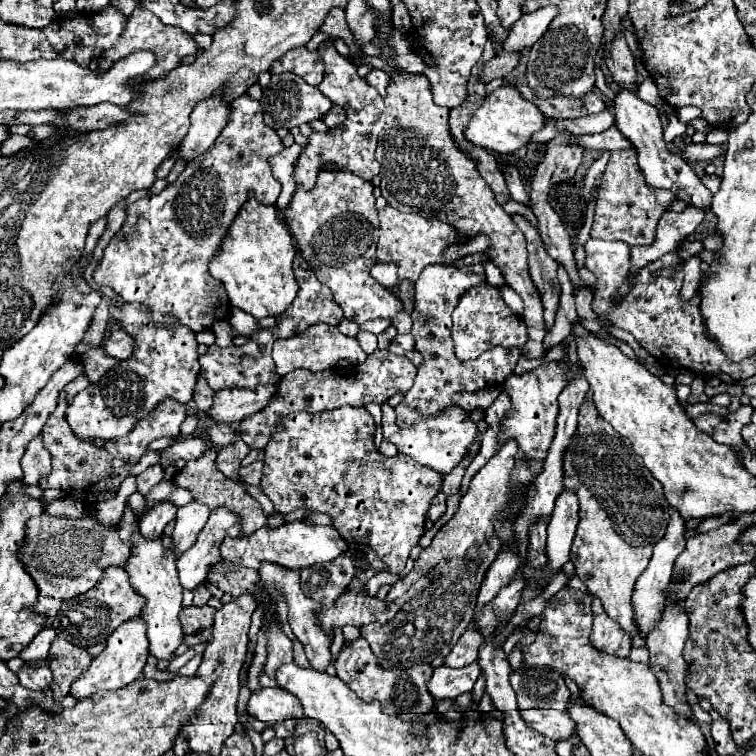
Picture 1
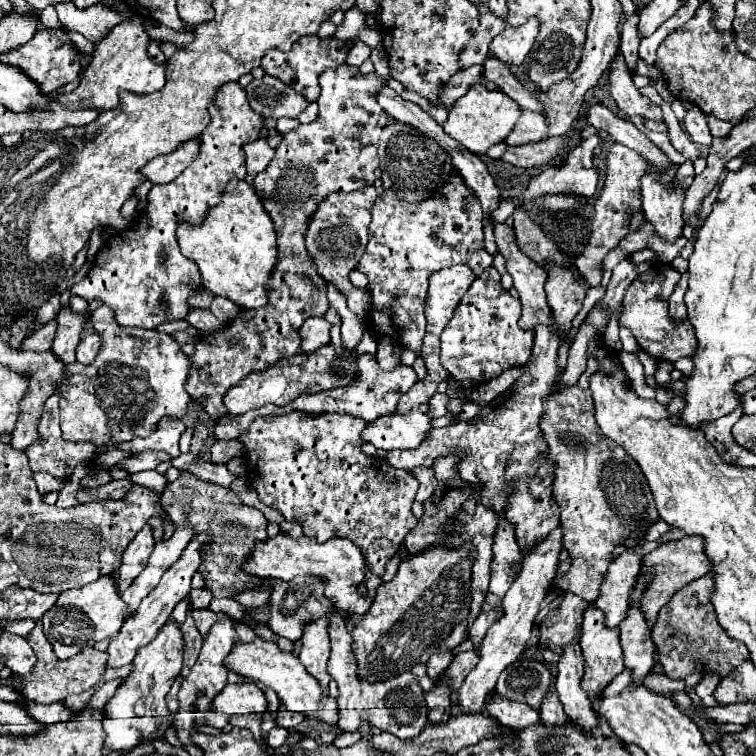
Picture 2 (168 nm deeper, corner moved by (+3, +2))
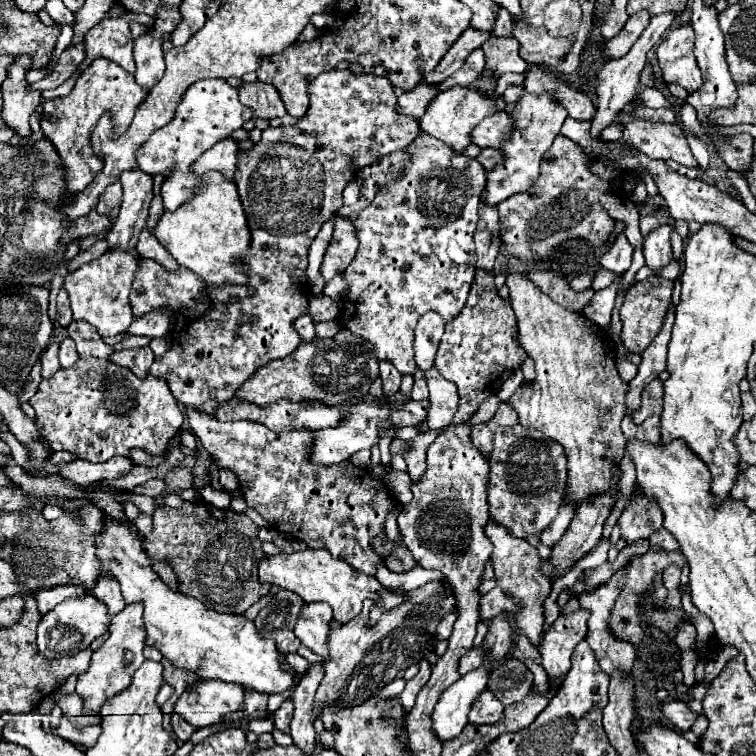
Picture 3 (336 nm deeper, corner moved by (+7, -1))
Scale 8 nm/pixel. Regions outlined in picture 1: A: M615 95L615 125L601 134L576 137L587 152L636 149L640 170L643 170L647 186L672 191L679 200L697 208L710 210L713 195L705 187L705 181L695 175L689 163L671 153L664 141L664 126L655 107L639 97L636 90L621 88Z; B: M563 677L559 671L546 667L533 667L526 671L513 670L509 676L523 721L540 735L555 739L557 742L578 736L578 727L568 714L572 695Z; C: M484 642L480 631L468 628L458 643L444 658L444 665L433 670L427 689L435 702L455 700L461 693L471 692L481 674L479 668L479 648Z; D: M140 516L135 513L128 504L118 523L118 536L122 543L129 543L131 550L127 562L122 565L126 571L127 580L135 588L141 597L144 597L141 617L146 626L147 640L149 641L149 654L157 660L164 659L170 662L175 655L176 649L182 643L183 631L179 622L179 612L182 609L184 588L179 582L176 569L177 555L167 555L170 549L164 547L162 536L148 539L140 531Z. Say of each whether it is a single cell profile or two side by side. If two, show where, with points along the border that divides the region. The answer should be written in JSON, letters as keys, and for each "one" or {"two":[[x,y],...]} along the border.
{"A":{"two":[[615,124],[616,128],[634,147]]},"B":{"two":[[520,710],[526,708],[555,708],[567,712]]},"C":{"two":[[477,663],[470,662],[459,667],[444,665]]},"D":"one"}

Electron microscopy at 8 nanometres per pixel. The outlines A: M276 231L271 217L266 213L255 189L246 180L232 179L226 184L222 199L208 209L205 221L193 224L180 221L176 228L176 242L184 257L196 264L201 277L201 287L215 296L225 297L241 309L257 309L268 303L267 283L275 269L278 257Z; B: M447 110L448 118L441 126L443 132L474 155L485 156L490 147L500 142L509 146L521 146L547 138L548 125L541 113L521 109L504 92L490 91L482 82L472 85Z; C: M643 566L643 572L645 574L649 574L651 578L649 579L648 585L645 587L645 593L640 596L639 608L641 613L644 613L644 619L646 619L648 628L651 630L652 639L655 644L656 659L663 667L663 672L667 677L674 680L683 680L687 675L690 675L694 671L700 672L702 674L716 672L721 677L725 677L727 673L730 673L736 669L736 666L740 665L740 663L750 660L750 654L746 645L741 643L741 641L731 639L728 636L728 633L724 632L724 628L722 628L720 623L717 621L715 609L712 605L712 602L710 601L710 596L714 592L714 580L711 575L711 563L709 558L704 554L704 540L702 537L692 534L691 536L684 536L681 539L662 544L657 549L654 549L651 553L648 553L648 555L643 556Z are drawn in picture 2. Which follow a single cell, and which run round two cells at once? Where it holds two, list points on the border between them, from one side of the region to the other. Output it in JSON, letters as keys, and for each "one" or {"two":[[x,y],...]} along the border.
{"A":"one","B":{"two":[[521,109],[511,130],[503,139],[504,141]]},"C":{"two":[[710,573],[708,572],[684,584],[659,609],[651,630]]}}

